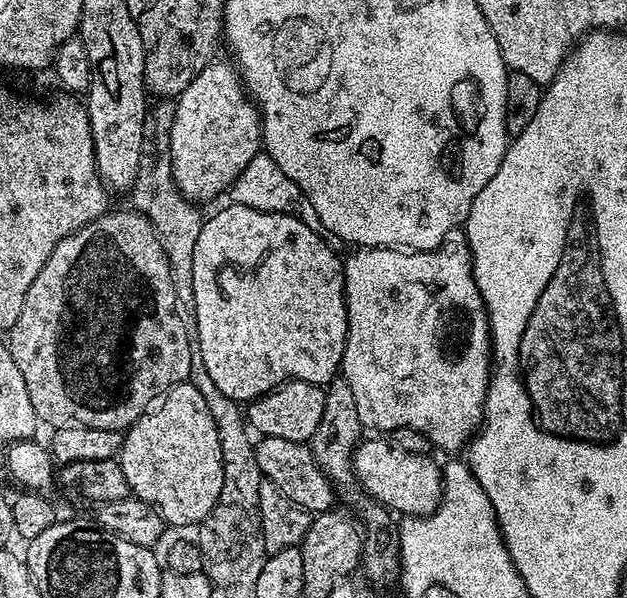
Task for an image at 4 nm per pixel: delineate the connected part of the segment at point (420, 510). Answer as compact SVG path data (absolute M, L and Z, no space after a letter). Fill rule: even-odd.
M361 439L356 446L356 453L352 456L352 469L356 471L356 480L366 491L371 499L377 504L383 504L385 509L393 513L401 512L399 515L404 518L413 516L430 516L435 512L444 494L444 477L441 465L431 460L431 455L406 454L406 450L398 450L392 447L387 439L368 440Z

